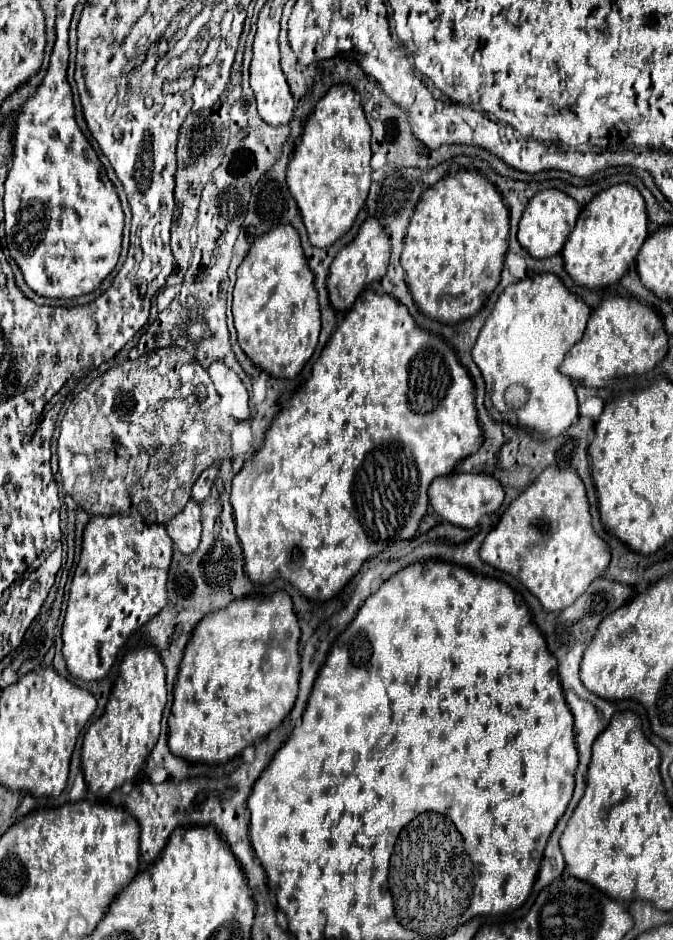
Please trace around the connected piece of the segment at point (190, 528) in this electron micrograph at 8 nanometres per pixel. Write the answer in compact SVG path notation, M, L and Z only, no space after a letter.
M189 500L187 506L171 520L167 522L167 534L173 540L175 550L183 554L195 552L199 546L201 536L201 516L199 516L199 504L195 500Z

